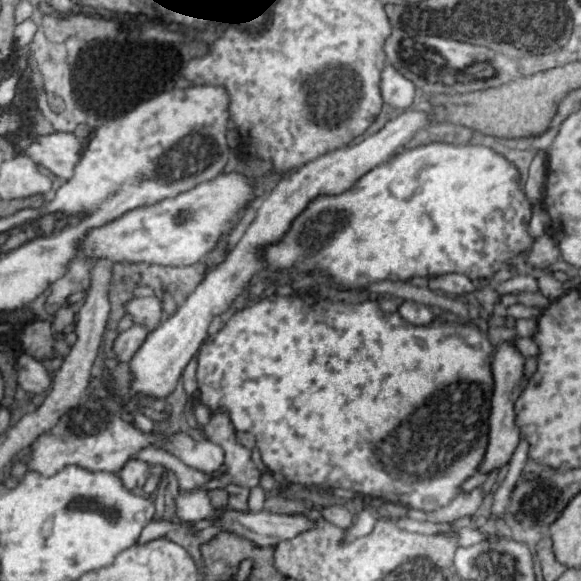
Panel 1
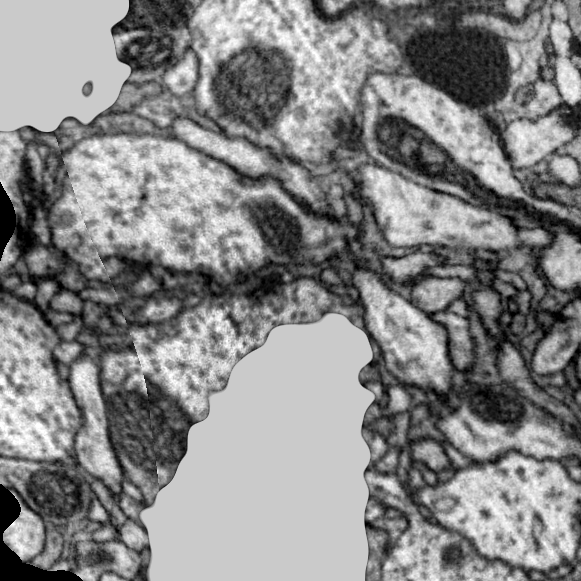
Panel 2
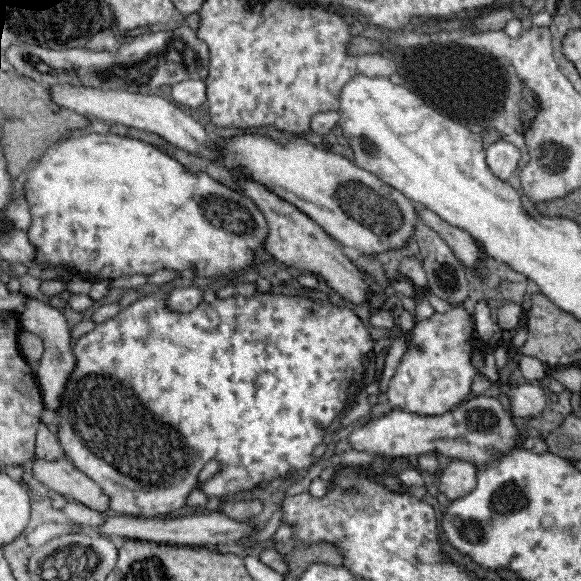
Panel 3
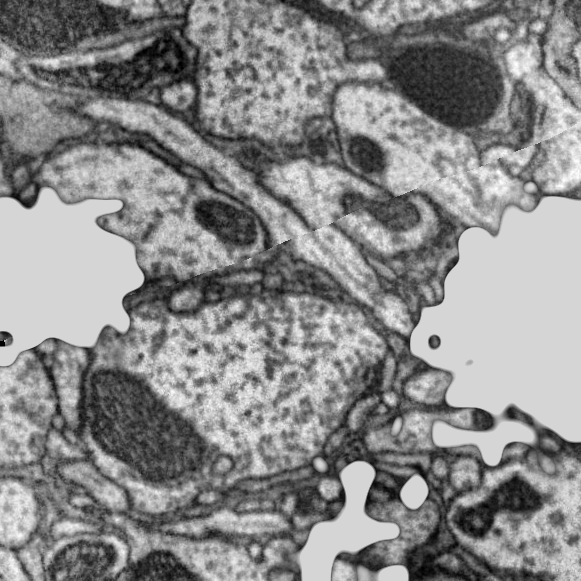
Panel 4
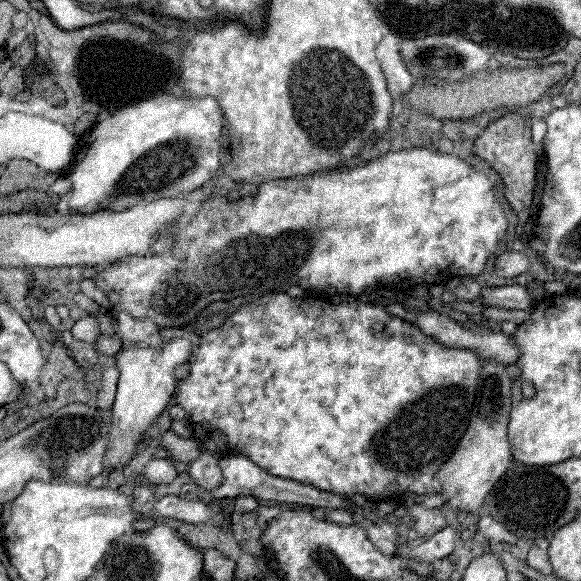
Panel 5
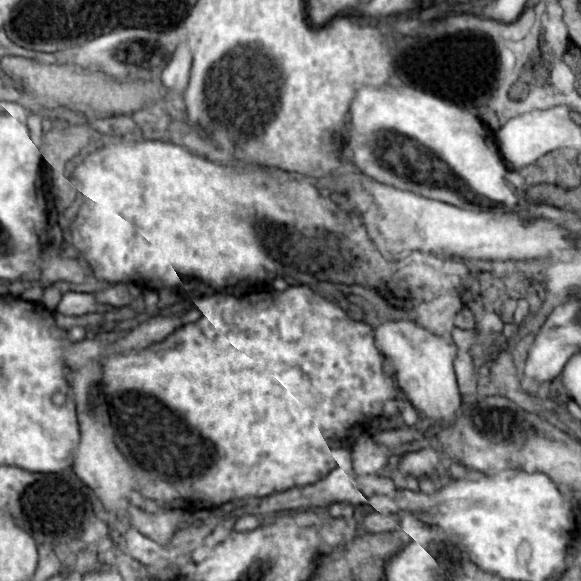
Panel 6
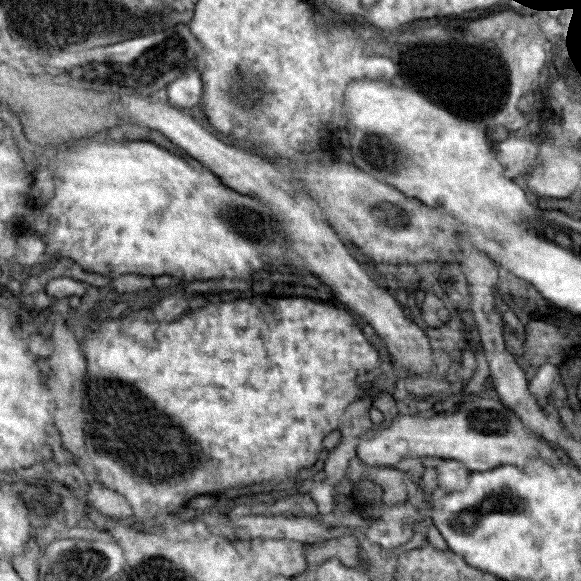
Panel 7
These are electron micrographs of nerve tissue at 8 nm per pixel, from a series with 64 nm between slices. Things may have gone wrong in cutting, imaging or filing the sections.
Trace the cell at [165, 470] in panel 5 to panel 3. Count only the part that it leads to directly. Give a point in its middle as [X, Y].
[459, 478]

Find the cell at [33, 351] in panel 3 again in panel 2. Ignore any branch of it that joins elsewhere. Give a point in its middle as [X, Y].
[68, 352]

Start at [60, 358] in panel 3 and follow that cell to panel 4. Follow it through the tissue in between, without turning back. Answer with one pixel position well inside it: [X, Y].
[71, 362]

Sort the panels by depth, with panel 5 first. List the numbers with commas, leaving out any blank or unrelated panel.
5, 6, 2, 1, 7, 4, 3

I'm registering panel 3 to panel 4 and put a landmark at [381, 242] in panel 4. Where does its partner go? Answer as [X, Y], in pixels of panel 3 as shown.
[372, 246]

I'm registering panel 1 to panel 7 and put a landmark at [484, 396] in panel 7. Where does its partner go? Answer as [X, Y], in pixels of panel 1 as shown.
[96, 396]

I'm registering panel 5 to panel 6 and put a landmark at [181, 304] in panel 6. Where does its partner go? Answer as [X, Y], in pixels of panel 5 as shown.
[406, 297]

